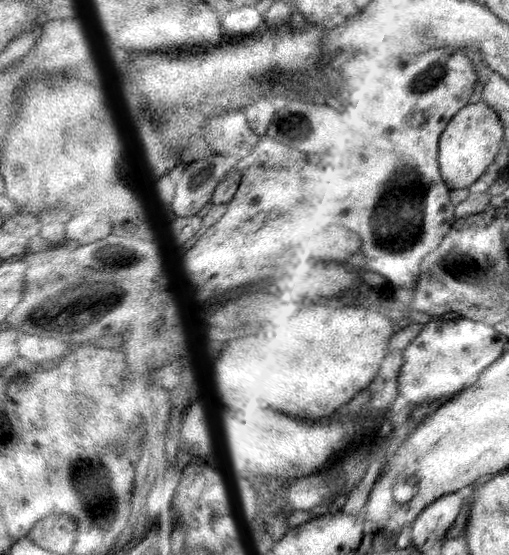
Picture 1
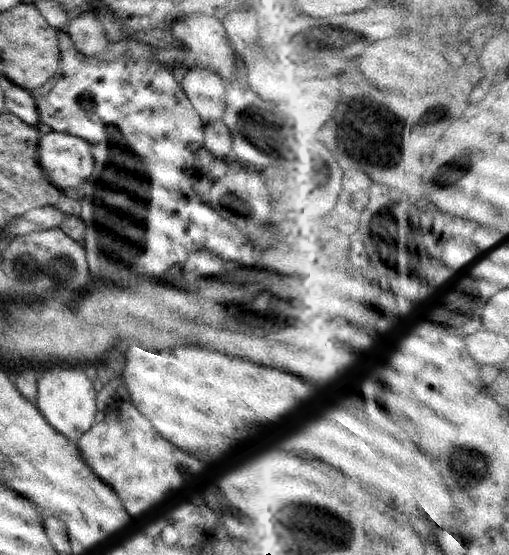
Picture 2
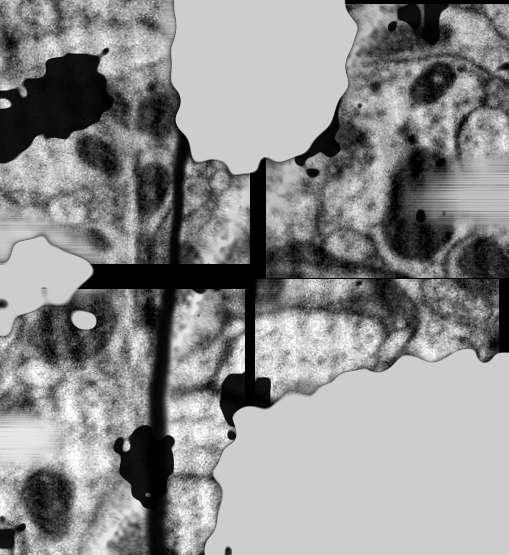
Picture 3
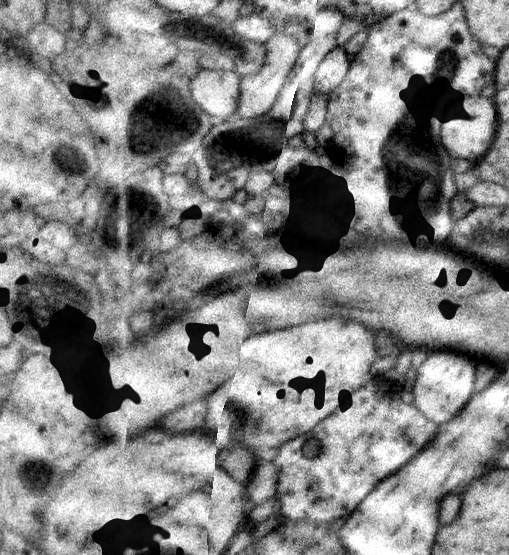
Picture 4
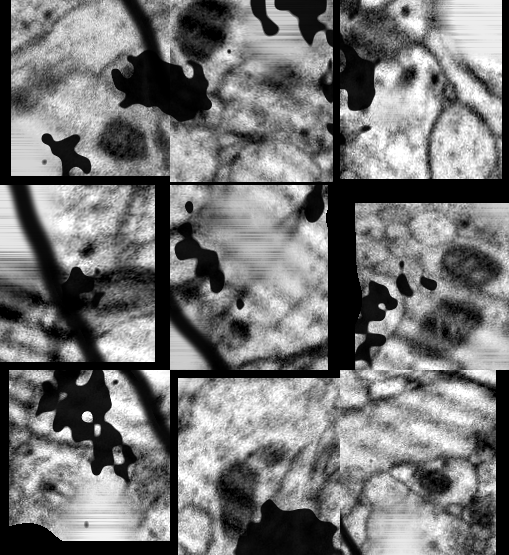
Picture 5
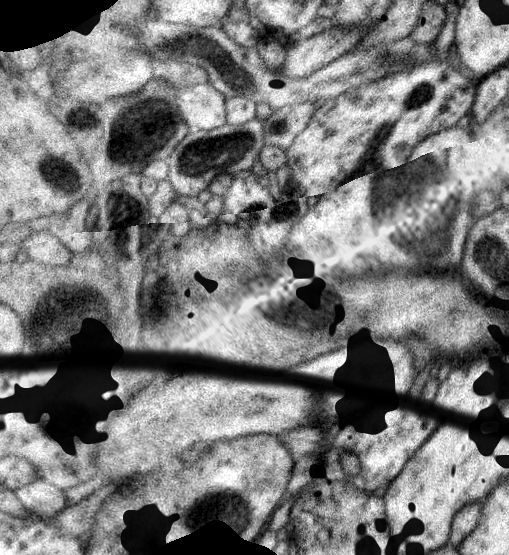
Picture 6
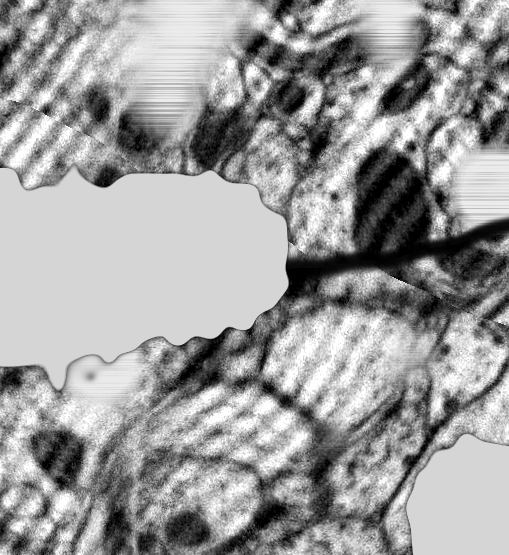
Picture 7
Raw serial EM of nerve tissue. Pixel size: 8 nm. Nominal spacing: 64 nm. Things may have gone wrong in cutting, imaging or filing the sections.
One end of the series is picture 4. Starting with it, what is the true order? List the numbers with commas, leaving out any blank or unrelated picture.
4, 2, 6, 7, 3, 1, 5

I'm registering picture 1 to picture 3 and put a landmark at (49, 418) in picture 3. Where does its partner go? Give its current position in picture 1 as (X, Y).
(52, 395)

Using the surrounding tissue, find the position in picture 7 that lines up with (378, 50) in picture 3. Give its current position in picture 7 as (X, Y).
(359, 55)

